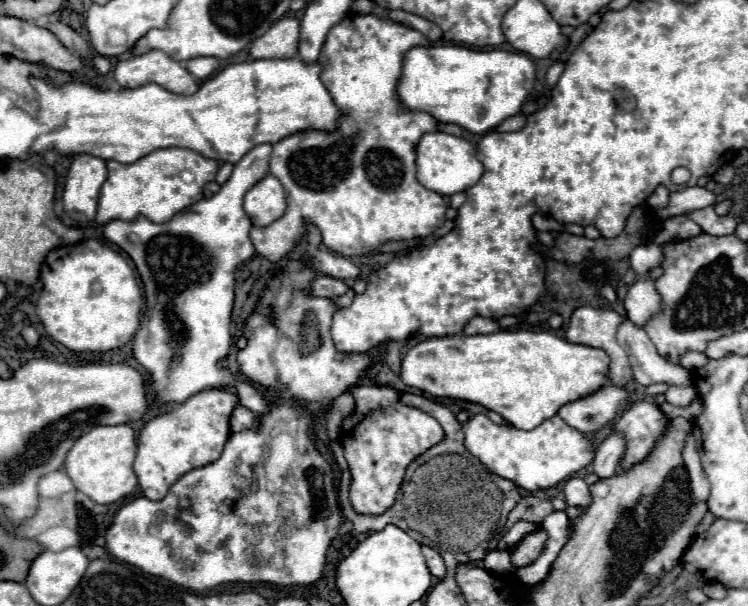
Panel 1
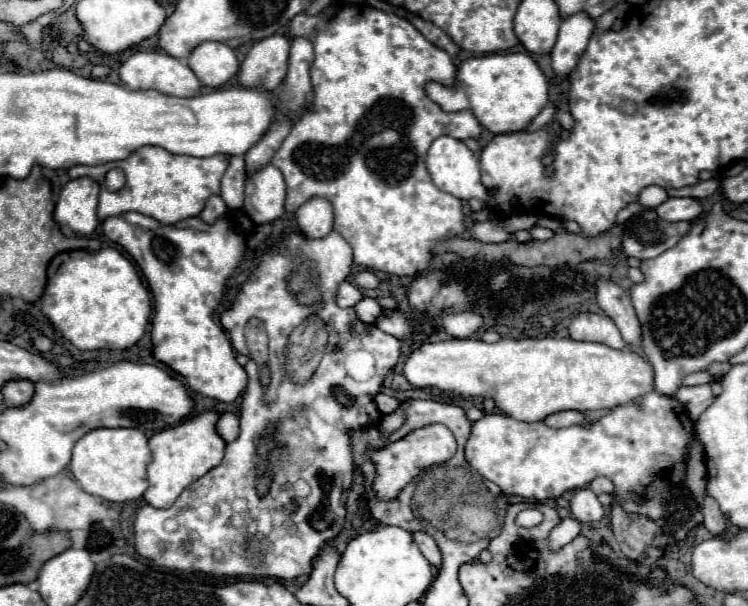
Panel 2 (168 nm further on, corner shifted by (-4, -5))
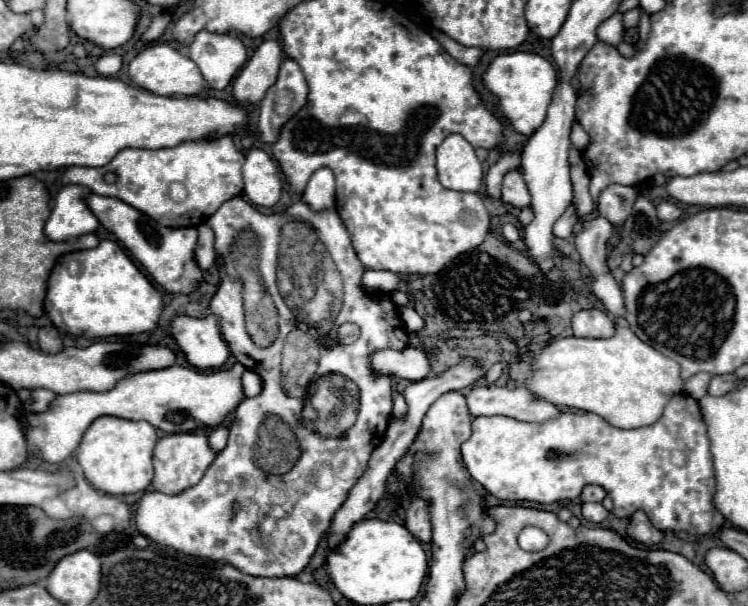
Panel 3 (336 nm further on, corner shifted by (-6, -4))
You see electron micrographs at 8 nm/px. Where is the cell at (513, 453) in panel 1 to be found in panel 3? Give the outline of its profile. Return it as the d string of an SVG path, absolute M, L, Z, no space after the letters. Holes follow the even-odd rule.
M686 394L672 396L654 426L636 430L616 428L590 412L562 412L558 420L546 424L518 422L508 416L480 416L472 422L472 436L462 444L462 458L470 476L500 500L552 504L558 500L576 500L586 484L598 484L612 498L618 518L630 518L636 510L644 510L658 530L684 530L690 534L718 532L724 524L722 514L712 506L716 484L706 424L698 402Z

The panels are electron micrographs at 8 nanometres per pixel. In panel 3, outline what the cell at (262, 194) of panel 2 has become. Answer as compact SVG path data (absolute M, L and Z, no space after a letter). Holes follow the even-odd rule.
M252 148L246 154L246 162L242 166L244 178L244 194L248 200L262 208L272 208L282 194L282 180L272 158L260 150Z

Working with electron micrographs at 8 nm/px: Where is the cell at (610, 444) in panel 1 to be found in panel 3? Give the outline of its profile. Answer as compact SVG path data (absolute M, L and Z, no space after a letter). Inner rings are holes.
M586 486L584 490L582 490L582 502L586 502L586 500L590 500L590 502L602 502L604 500L604 496L606 496L606 490L602 488L602 486Z

